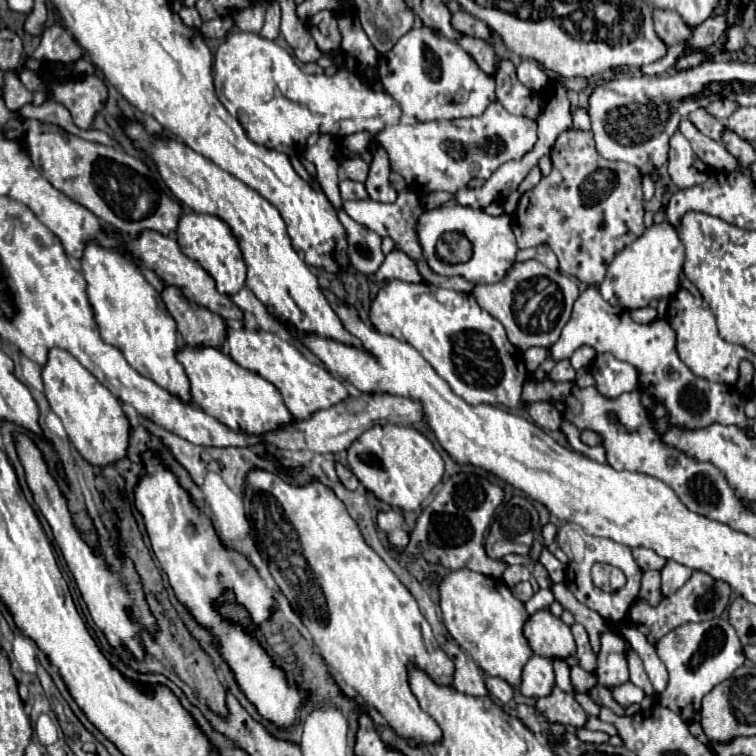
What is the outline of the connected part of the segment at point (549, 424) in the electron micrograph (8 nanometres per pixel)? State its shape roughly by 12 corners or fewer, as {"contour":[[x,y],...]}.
{"contour":[[549,401],[527,407],[531,419],[543,429],[557,431],[561,413]]}

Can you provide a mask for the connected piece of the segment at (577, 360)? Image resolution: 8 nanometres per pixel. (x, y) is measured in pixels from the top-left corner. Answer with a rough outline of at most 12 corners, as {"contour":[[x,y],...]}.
{"contour":[[579,347],[571,355],[573,369],[581,369],[597,353],[591,347]]}

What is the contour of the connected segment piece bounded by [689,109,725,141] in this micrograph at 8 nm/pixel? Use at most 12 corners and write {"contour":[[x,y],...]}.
{"contour":[[705,109],[693,111],[691,121],[707,137],[721,141],[725,125]]}

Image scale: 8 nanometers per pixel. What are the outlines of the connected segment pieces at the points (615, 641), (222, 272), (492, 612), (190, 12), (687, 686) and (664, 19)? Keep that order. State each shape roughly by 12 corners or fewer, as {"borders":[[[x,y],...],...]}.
{"borders":[[[617,633],[601,635],[597,683],[609,689],[629,681],[625,651]],[[205,213],[177,225],[181,251],[223,295],[245,285],[245,261],[229,225]],[[503,579],[439,581],[443,625],[485,675],[519,687],[529,613]],[[183,7],[179,17],[187,27],[201,29],[203,21],[195,9]],[[721,617],[681,625],[655,649],[669,671],[659,705],[685,723],[745,663]],[[655,11],[655,31],[667,43],[685,41],[691,29],[679,13]]]}

